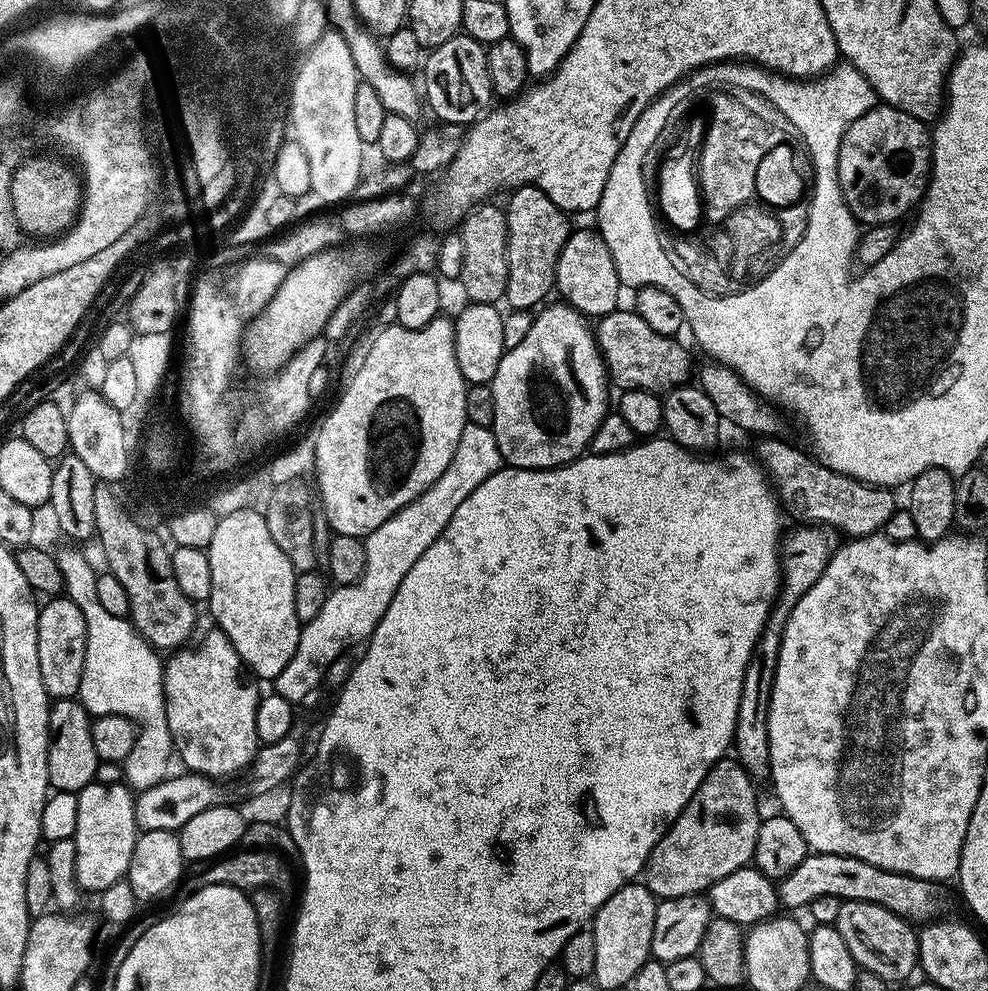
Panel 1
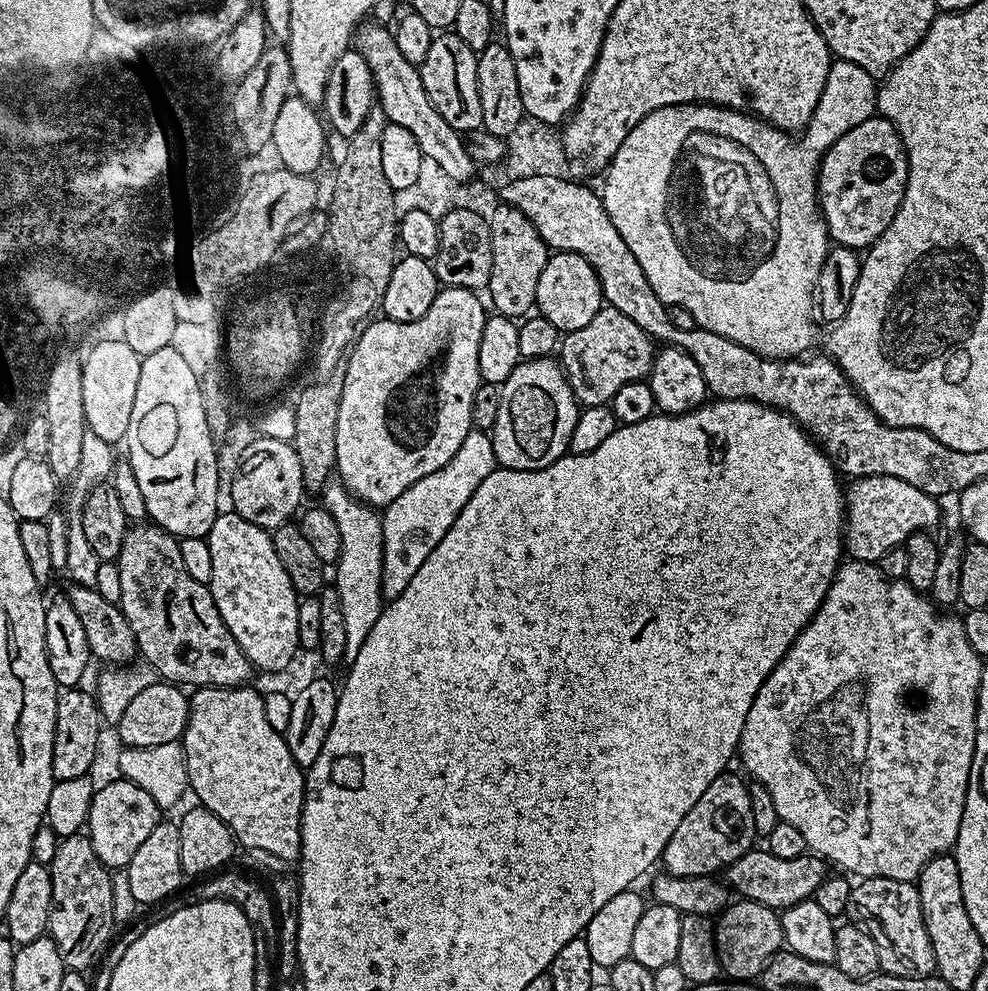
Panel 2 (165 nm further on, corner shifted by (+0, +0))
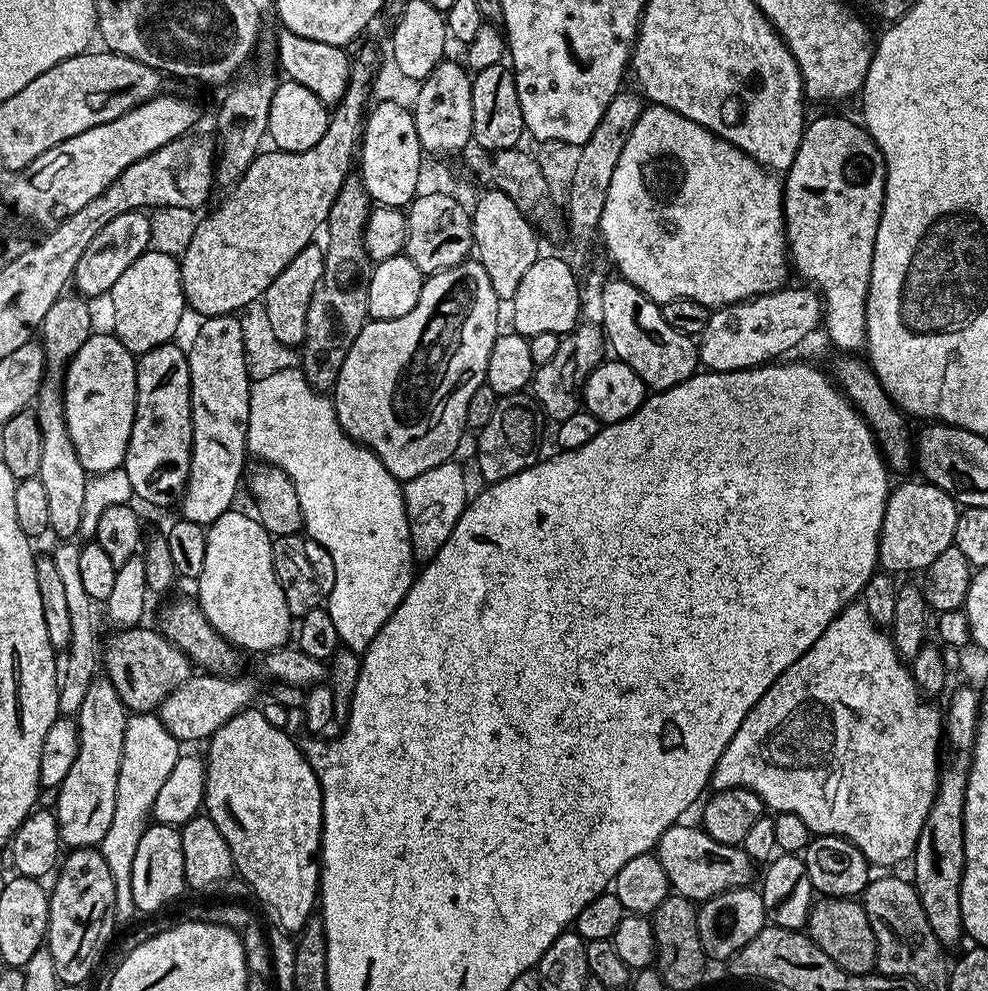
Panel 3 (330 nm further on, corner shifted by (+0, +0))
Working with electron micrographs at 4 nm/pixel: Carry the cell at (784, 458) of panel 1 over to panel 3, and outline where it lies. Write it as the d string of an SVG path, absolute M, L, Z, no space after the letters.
M927 482L900 484L891 489L886 514L880 531L879 567L889 574L926 570L942 554L953 547L961 509L950 494Z

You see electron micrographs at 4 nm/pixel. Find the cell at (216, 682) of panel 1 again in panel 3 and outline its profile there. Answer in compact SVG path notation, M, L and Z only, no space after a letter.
M249 706L240 712L234 718L230 718L218 731L207 741L206 747L206 782L204 783L204 803L206 815L214 822L214 826L218 826L218 830L222 830L222 838L226 838L226 842L232 851L232 862L235 871L240 872L240 876L246 883L252 887L252 892L272 911L272 916L276 919L275 923L283 928L289 934L299 934L307 925L307 920L314 915L314 909L318 904L318 893L320 890L320 831L322 830L322 802L324 795L320 793L320 783L314 774L314 770L310 766L308 757L304 755L301 745L295 744L288 737L289 733L278 726L270 726L270 722L266 722L263 711L259 707Z

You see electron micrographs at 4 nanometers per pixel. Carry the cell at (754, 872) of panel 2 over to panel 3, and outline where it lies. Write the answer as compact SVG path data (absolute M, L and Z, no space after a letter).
M685 822L671 824L657 842L654 854L666 870L671 891L693 902L703 902L723 892L751 885L754 861L738 844L723 844L704 833L703 827L691 828Z

